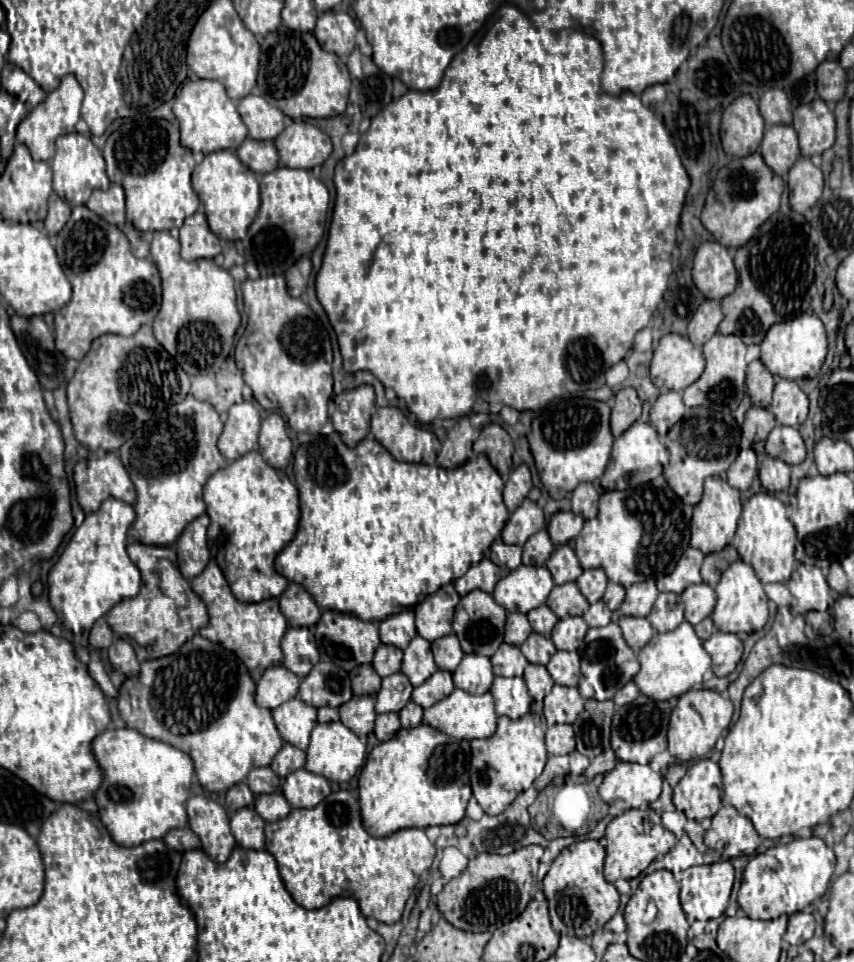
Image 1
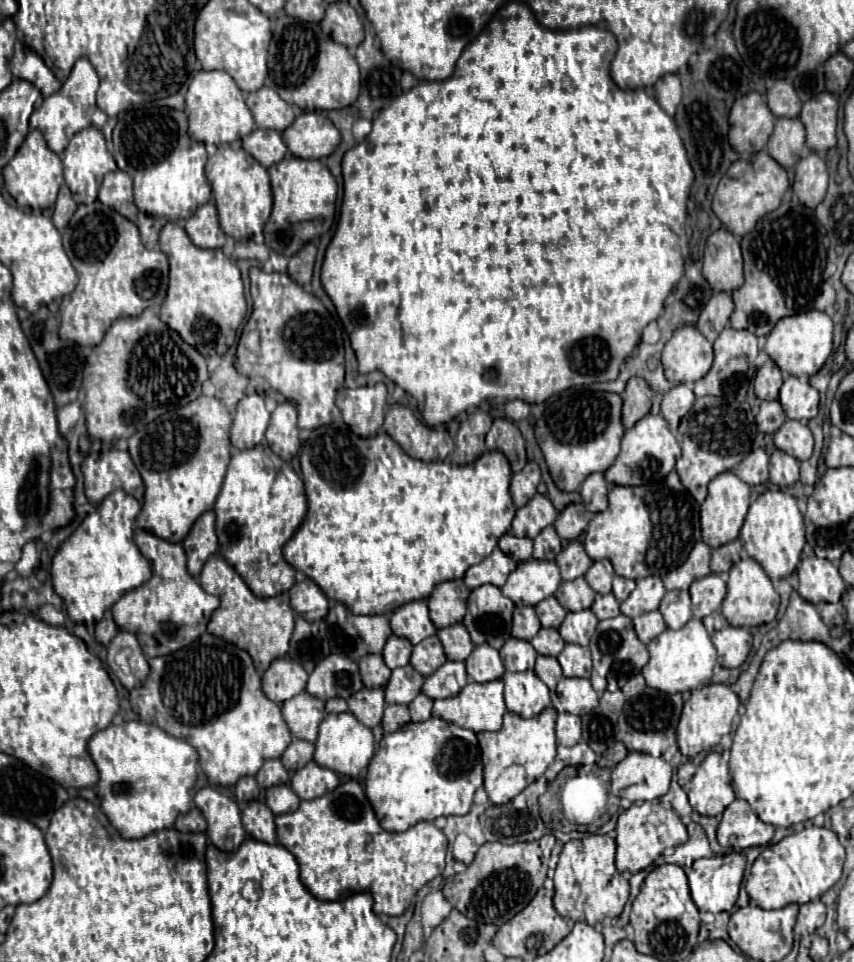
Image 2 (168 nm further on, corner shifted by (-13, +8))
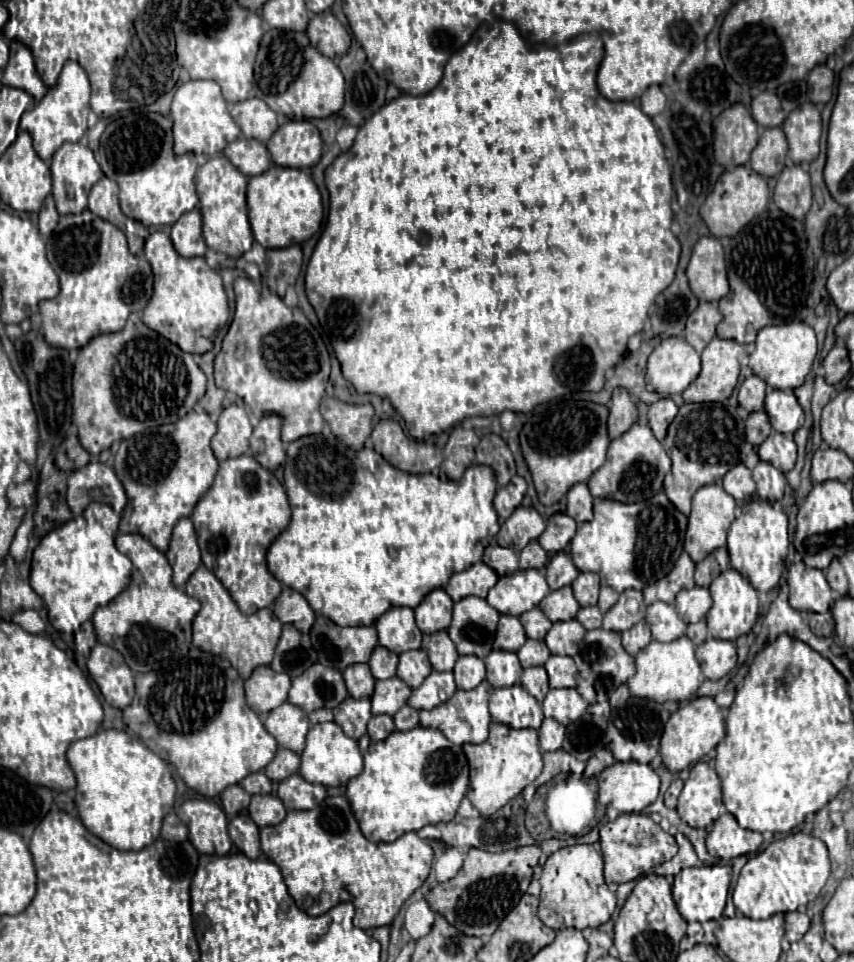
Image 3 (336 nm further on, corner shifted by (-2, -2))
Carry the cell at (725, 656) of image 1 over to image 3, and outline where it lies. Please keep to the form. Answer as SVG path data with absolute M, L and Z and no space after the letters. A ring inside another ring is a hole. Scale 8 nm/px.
M708 638L696 648L696 660L702 666L702 672L710 680L724 678L738 662L736 644L730 640Z

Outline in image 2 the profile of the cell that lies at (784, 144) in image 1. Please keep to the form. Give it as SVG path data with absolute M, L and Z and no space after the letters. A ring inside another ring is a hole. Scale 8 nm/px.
M777 118L775 130L767 142L769 156L785 168L791 168L801 158L805 148L805 126L799 118Z

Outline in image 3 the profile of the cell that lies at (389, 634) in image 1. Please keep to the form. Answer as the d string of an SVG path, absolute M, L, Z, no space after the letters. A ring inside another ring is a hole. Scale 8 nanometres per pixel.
M392 608L386 616L380 616L374 626L378 630L380 646L390 652L402 654L406 650L420 648L422 644L422 632L414 622L412 608Z

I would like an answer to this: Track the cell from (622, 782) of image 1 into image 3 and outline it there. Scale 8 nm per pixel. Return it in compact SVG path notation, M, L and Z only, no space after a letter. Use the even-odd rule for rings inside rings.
M614 762L598 776L598 802L604 806L614 806L620 814L624 812L642 812L658 798L660 776L648 766L638 762Z

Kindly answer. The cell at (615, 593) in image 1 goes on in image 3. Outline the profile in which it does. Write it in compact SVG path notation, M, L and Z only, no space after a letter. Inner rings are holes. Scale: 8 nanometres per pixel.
M604 586L600 590L600 600L598 600L598 608L602 608L602 612L608 612L620 598L620 592L616 592L614 588L610 586Z

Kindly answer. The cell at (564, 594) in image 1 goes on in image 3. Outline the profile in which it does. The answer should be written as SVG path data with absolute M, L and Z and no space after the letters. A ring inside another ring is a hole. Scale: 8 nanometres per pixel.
M570 586L550 592L550 594L546 596L546 600L542 600L542 604L538 604L538 606L542 608L542 612L546 612L546 616L548 616L552 622L572 620L572 618L576 618L578 610L580 610L580 604L578 604L578 600L574 598Z

